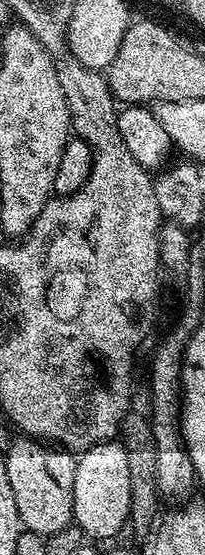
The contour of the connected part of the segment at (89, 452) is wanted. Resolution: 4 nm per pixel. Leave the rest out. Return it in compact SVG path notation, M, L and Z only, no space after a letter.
M111 440L89 446L76 458L74 481L74 522L87 539L114 538L127 529L132 504L132 484L128 477L128 452L121 441Z

